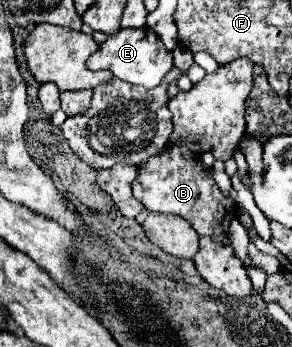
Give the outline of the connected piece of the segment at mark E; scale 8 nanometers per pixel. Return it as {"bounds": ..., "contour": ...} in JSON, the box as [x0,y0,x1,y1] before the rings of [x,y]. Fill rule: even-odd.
{"bounds":[86,28,172,88],"contour":[[[120,28],[110,34],[86,62],[90,70],[110,70],[116,78],[142,88],[158,86],[172,66],[172,52],[168,52],[162,40],[148,28]]]}

